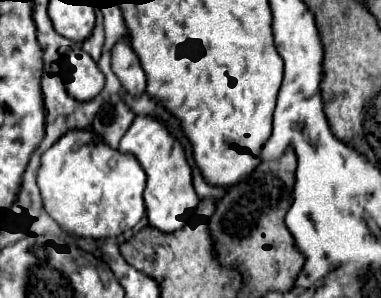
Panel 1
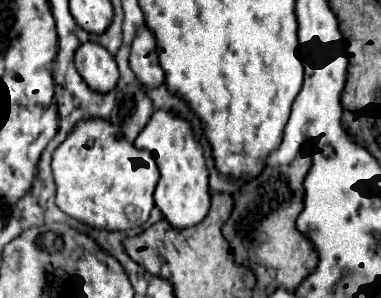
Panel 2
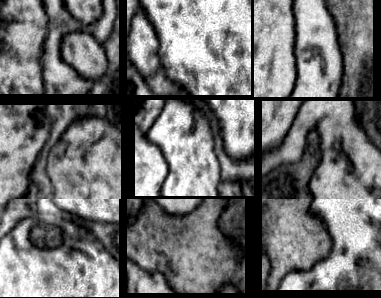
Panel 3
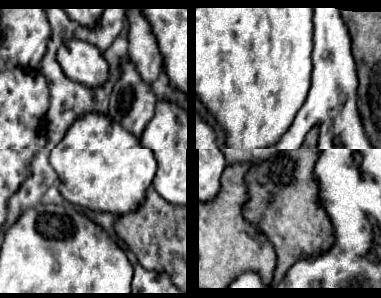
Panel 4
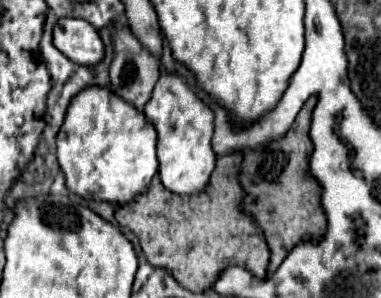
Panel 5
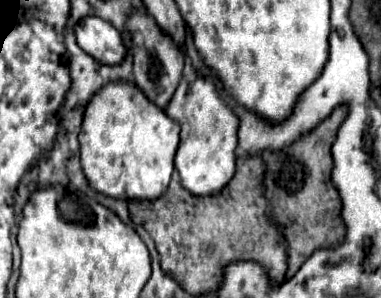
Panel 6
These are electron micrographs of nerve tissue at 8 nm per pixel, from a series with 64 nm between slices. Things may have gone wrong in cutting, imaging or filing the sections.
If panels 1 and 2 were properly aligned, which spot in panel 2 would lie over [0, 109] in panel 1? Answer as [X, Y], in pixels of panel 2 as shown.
[15, 102]

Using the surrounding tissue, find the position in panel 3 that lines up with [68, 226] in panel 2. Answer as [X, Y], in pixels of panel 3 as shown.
[60, 224]

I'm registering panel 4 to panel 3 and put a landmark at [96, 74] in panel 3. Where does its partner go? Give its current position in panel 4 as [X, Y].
[101, 88]

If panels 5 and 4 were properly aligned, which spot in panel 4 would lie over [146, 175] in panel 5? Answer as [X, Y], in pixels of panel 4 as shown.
[145, 179]

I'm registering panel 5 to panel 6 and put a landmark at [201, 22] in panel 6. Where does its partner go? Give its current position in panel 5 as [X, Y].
[174, 14]

